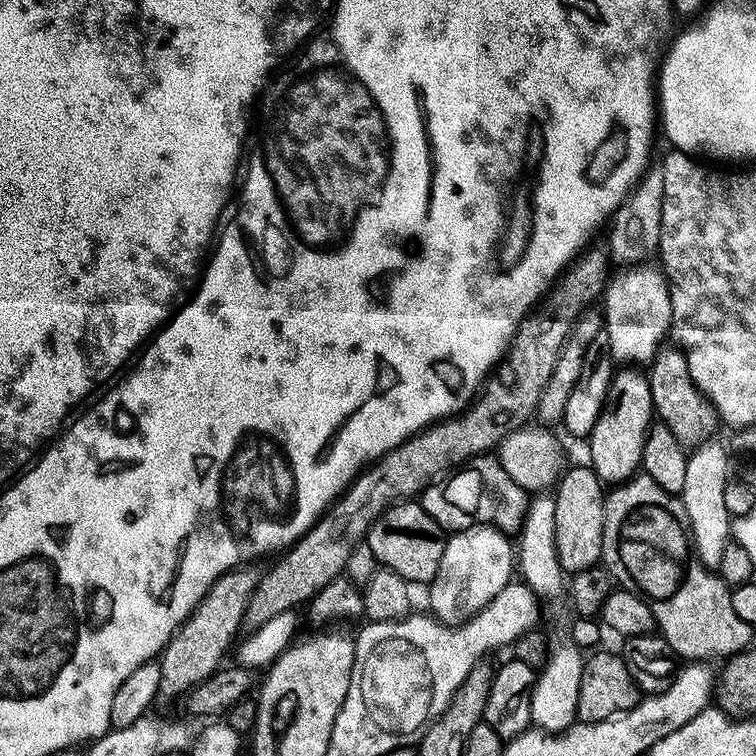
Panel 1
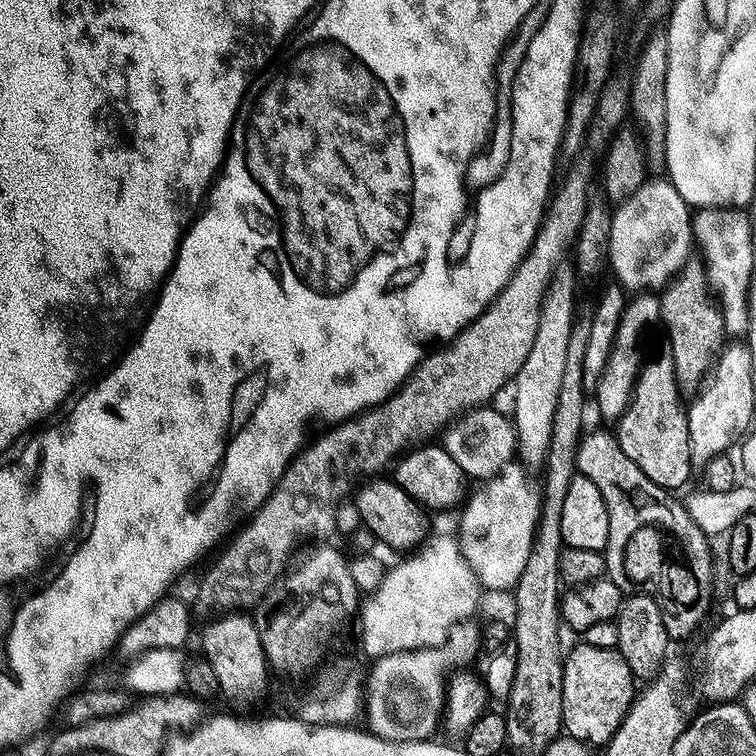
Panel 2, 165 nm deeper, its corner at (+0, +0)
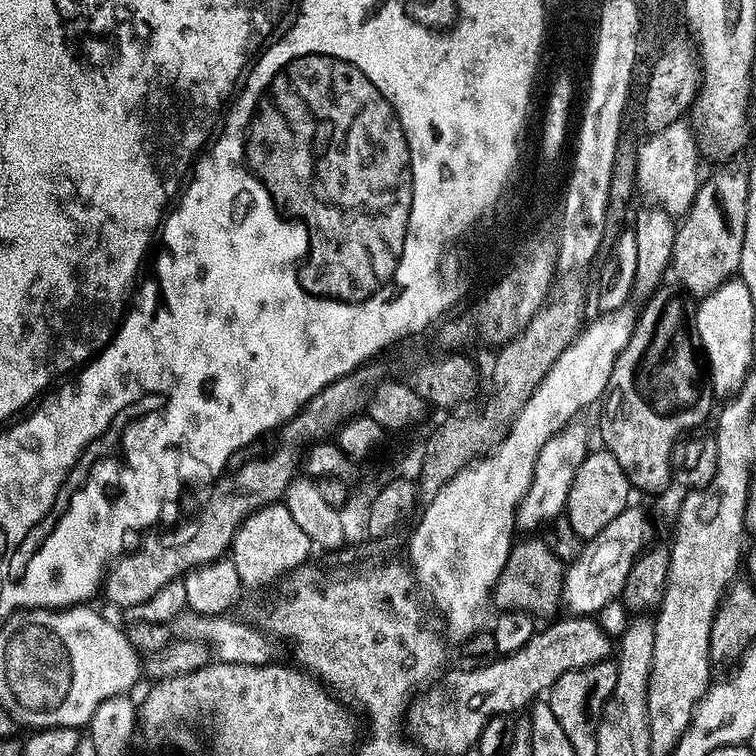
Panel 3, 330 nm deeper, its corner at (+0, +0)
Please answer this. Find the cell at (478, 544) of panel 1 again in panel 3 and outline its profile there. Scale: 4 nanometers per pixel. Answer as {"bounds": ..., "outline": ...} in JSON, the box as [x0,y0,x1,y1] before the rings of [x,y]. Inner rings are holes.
{"bounds":[515,420,590,530],"outline":[[[576,420],[568,423],[543,444],[536,457],[531,484],[516,507],[515,525],[521,530],[537,530],[548,520],[561,515],[567,507],[574,474],[590,451],[588,430]]]}

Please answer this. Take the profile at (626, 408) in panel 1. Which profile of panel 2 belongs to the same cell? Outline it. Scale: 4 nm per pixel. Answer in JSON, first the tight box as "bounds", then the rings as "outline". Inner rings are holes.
{"bounds":[594,290,660,422],"outline":[[[644,290],[625,303],[622,310],[622,322],[618,322],[618,334],[614,334],[614,346],[610,350],[610,358],[606,358],[606,366],[602,370],[602,378],[594,389],[594,404],[596,400],[596,408],[611,422],[619,421],[620,416],[626,410],[626,406],[632,397],[632,391],[636,389],[636,379],[640,373],[640,368],[644,365],[646,359],[646,351],[644,352],[644,335],[660,324],[660,297],[651,291]]]}

